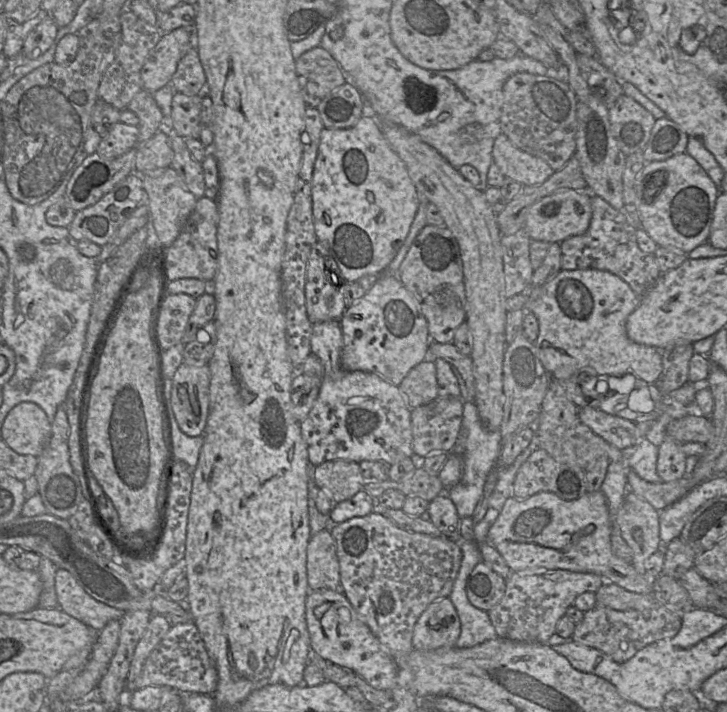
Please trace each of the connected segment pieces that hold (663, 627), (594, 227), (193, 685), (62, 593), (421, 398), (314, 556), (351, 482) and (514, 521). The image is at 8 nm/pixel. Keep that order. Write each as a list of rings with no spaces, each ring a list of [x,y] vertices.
[[[656,601],[656,607],[647,611],[618,611],[596,605],[584,612],[583,620],[576,624],[570,641],[596,648],[609,655],[615,662],[624,663],[645,646],[667,638],[675,637],[682,627],[681,616]]]
[[[596,195],[591,196],[592,218],[588,230],[579,236],[573,236],[560,243],[562,270],[596,269],[610,272],[624,282],[639,296],[643,296],[657,282],[662,272],[653,254],[644,253],[637,244],[636,228],[631,226],[625,215]]]
[[[179,623],[173,625],[153,649],[135,681],[126,680],[126,687],[134,691],[147,686],[169,686],[179,693],[212,695],[217,682],[217,670],[197,627],[193,623]]]
[[[57,567],[55,591],[58,606],[68,615],[100,631],[111,620],[120,620],[125,611],[92,598],[66,569]]]
[[[434,360],[413,367],[398,385],[408,408],[428,404],[439,396]]]
[[[329,529],[312,535],[309,540],[306,549],[306,573],[309,591],[340,589],[336,543]]]
[[[345,460],[325,461],[314,467],[317,487],[331,492],[336,503],[353,497],[366,483],[359,463]]]
[[[600,490],[570,501],[551,492],[540,492],[527,499],[508,498],[487,534],[487,541],[503,557],[509,568],[521,575],[537,569],[562,569],[573,572],[595,573],[604,580],[636,593],[652,592],[652,580],[639,573],[631,562],[617,557],[611,547],[613,519],[607,500]]]

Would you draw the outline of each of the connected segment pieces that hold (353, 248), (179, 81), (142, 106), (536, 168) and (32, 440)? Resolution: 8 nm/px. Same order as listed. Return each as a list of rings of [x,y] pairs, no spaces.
[[[367,115],[351,128],[322,130],[311,197],[318,243],[329,251],[347,282],[386,273],[410,231],[420,203],[405,164],[392,149],[378,120]]]
[[[195,47],[190,48],[178,62],[170,85],[185,95],[205,96],[207,80]]]
[[[141,91],[130,101],[127,110],[134,112],[139,117],[139,140],[143,143],[161,130],[163,114],[157,105],[152,93]]]
[[[503,133],[495,139],[492,157],[506,178],[523,186],[540,185],[554,173],[545,161],[518,149]]]
[[[21,402],[6,415],[1,439],[21,455],[38,457],[46,447],[52,422],[45,411],[33,402]]]

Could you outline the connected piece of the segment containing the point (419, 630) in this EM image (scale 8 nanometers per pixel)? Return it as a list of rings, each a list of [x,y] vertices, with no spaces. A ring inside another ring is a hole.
[[[448,597],[432,602],[417,620],[412,645],[417,650],[453,647],[461,632],[458,613]]]

